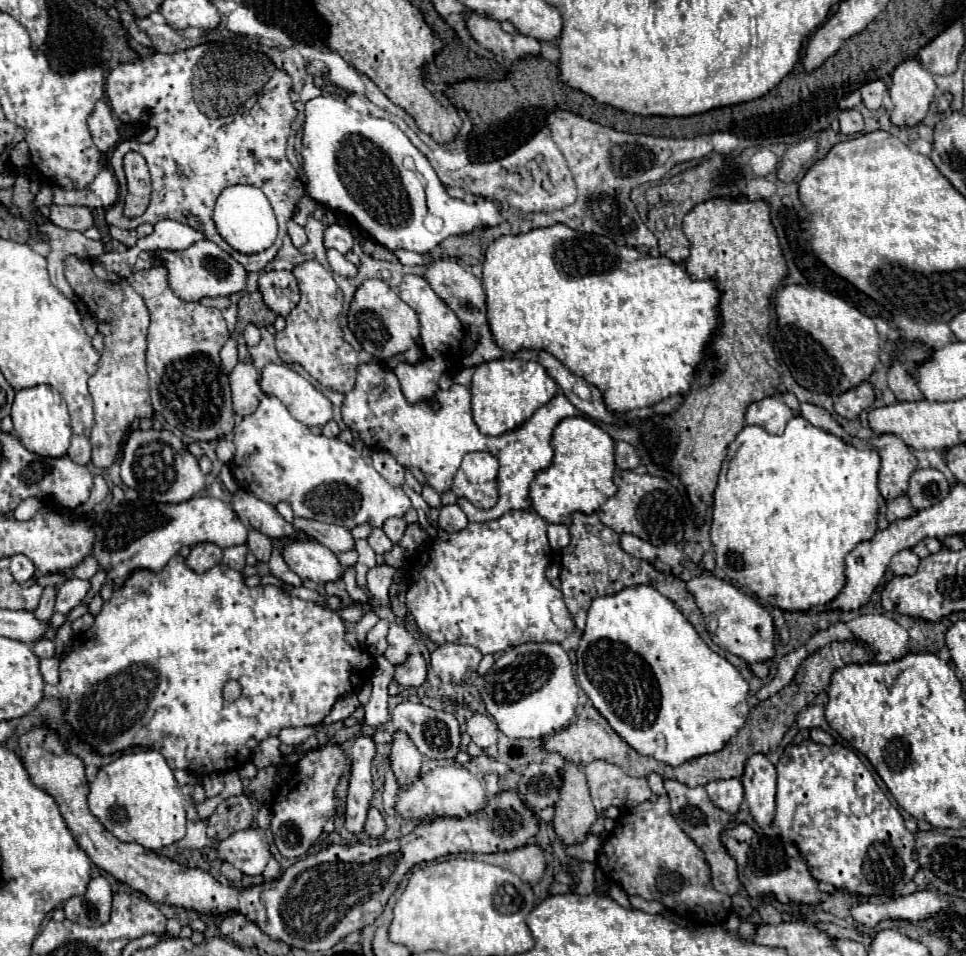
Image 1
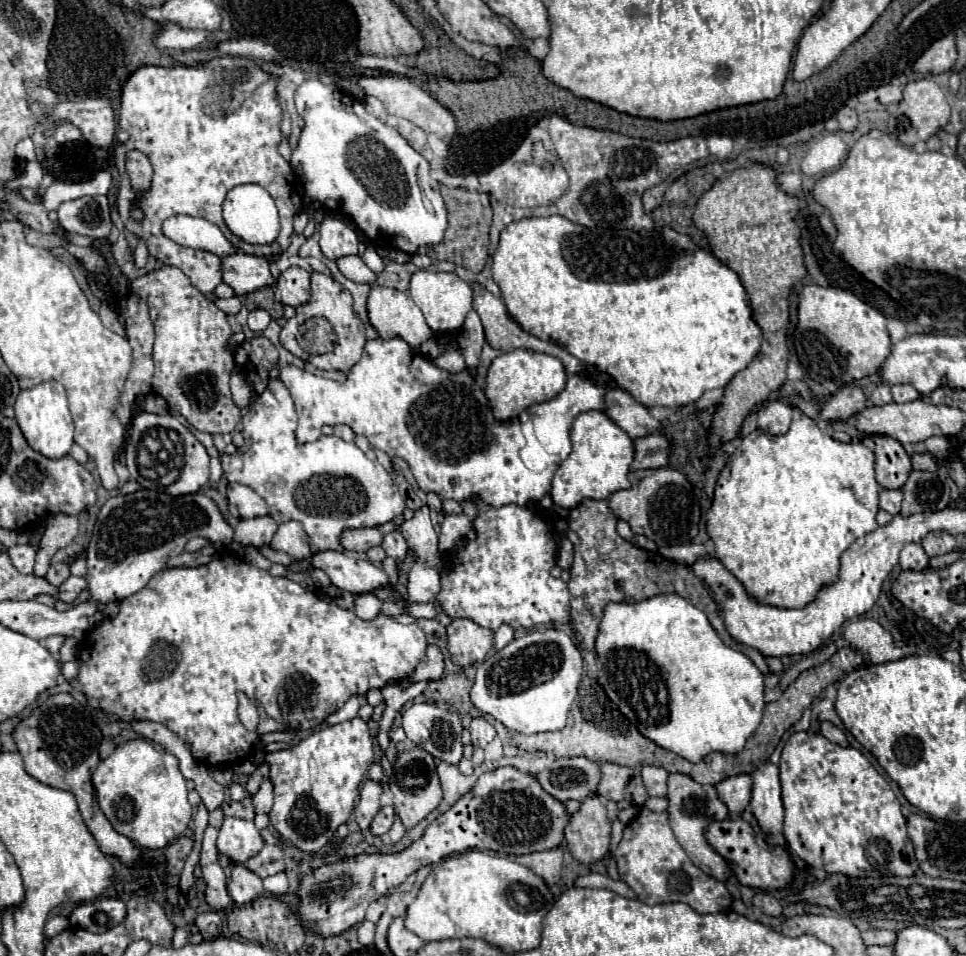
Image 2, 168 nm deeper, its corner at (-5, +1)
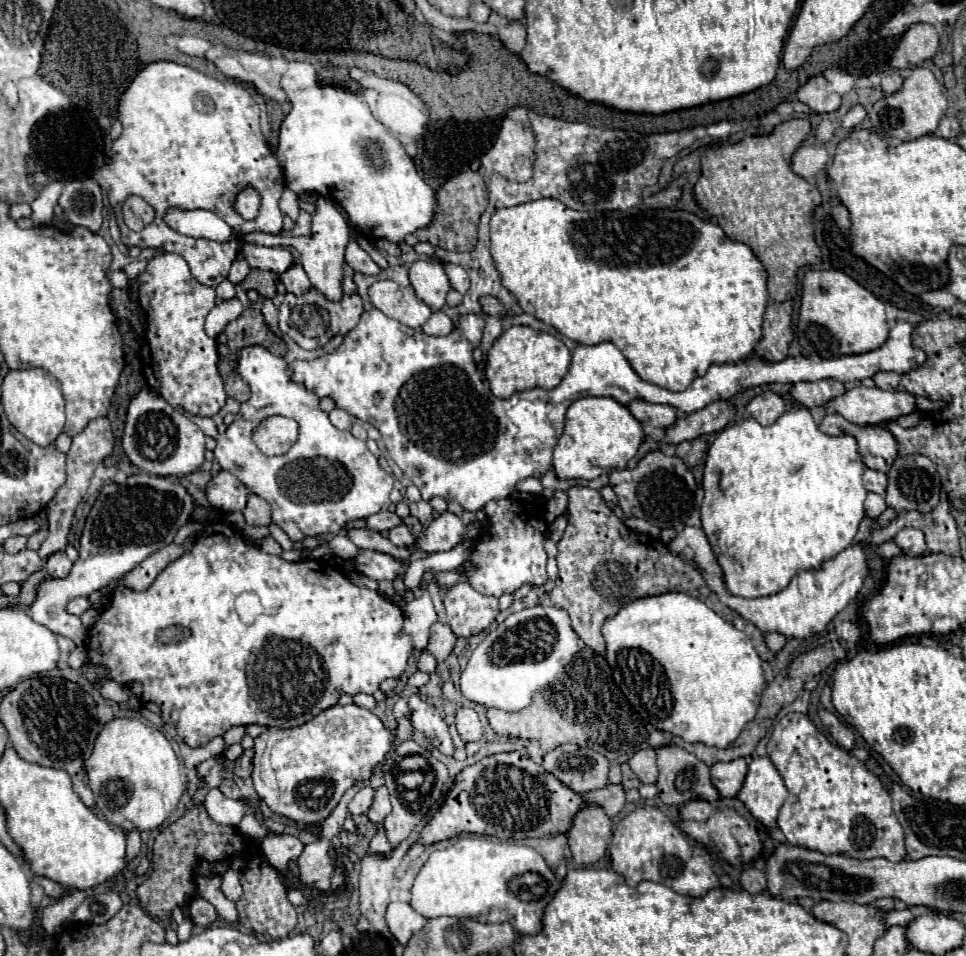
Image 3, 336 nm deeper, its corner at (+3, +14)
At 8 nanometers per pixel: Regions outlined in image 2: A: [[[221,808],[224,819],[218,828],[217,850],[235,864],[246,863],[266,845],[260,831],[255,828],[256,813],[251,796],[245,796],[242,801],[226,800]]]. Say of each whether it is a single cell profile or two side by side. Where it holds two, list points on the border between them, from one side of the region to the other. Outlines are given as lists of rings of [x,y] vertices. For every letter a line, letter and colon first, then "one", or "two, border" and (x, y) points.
A: two, border (224, 817), (236, 816), (253, 820)

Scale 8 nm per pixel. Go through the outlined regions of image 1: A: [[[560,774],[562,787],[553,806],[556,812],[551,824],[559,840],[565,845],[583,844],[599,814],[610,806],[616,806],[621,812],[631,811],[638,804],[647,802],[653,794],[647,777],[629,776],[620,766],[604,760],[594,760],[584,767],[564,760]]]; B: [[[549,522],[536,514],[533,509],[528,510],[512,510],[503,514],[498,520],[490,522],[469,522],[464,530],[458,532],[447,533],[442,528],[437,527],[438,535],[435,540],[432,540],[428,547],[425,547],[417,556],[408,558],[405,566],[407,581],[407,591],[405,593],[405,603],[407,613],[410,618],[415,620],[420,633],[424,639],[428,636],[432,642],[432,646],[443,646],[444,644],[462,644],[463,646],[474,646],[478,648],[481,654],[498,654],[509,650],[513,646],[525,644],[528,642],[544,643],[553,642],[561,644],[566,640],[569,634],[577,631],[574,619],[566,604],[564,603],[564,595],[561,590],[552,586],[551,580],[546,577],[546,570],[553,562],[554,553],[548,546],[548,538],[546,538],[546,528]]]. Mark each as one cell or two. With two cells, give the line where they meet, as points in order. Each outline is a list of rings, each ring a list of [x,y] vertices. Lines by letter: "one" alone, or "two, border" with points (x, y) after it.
A: two, border (583, 767), (592, 804), (599, 813)
B: one

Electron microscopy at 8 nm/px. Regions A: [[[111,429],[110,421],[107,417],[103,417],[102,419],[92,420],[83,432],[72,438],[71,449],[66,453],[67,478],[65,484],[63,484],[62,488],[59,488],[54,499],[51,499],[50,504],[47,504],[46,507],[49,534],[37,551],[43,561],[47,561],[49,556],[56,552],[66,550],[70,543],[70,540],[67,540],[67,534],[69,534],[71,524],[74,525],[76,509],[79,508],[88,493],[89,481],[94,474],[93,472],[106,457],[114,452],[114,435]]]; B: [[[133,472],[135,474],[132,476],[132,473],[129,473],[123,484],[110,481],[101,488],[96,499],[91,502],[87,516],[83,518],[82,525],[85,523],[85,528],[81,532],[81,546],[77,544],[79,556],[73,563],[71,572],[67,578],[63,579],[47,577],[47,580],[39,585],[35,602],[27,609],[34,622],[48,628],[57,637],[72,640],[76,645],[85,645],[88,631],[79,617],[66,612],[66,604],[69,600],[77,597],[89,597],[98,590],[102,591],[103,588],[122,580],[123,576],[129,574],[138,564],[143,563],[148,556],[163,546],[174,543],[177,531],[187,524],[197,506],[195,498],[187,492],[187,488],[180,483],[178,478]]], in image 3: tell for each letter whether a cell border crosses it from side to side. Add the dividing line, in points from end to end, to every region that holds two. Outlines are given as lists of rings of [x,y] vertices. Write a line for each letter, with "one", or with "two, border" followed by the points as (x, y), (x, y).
A: one
B: one

